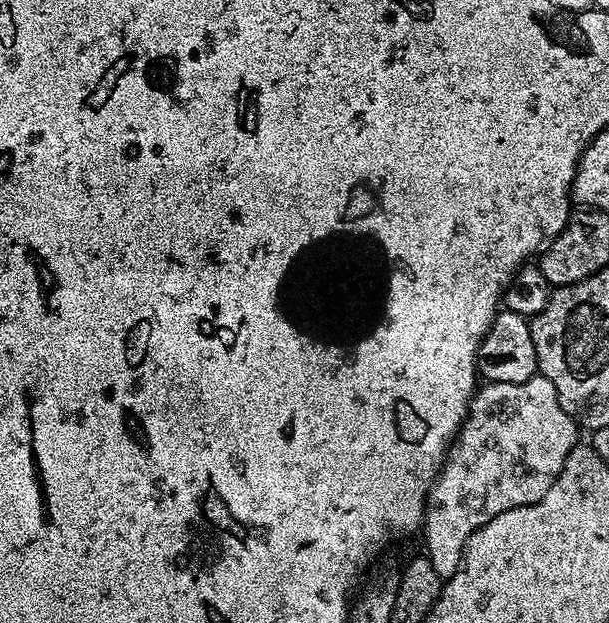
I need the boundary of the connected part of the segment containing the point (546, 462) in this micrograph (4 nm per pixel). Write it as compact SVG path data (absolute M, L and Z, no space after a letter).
M542 375L525 383L489 381L476 388L459 435L447 450L443 470L427 494L427 510L423 512L425 556L439 577L446 579L457 571L473 531L497 515L537 503L553 487L577 443L575 432L575 420L561 407L553 383Z

